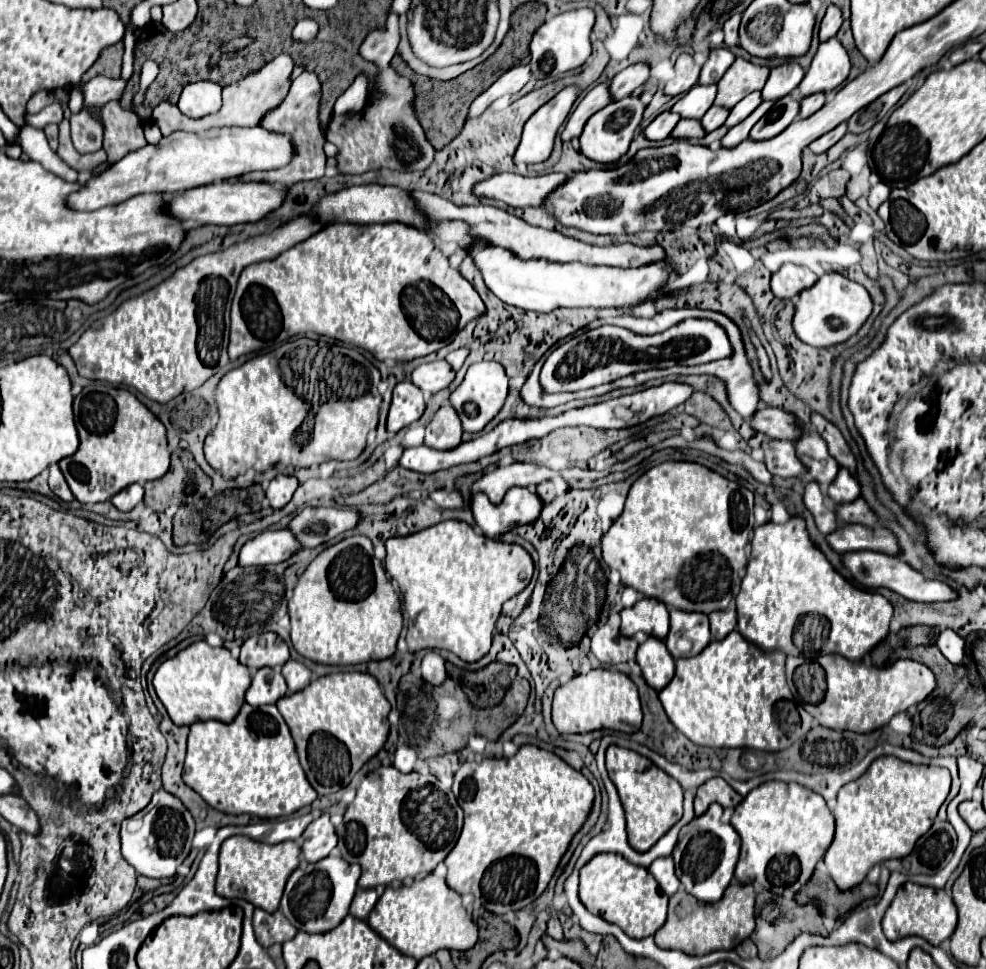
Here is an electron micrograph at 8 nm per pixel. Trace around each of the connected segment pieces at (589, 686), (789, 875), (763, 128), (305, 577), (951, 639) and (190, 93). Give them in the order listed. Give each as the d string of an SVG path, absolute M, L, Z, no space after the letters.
M591 670L559 686L553 696L553 724L561 734L585 734L593 730L617 730L633 734L641 728L641 702L637 686L623 674L613 670Z
M765 782L761 786L757 786L755 790L751 790L745 800L735 808L733 818L731 818L731 826L737 830L737 834L741 836L741 856L735 868L735 878L741 884L761 884L765 890L773 892L773 894L783 894L787 888L791 894L797 894L811 878L815 864L819 862L819 858L823 858L823 854L827 852L829 844L833 842L833 832L835 832L835 820L831 810L827 808L825 800L791 782Z
M783 96L775 102L775 106L753 126L749 132L751 140L769 140L783 132L797 118L797 100L791 96Z
M351 536L351 538L345 538L329 548L325 548L309 566L307 570L301 574L301 578L297 580L297 586L293 590L293 598L289 600L287 604L289 608L289 618L291 618L291 642L293 642L293 648L297 650L297 654L301 654L303 658L311 660L311 662L317 662L317 664L331 664L331 666L349 666L349 664L361 664L361 662L369 662L369 660L385 660L389 656L395 654L395 644L397 644L397 638L401 634L401 628L403 628L403 616L401 616L401 610L399 610L399 598L391 586L391 582L387 580L385 576L385 568L383 568L383 562L377 560L373 556L373 544L369 538L365 536Z
M943 630L939 634L937 646L941 650L941 654L951 662L951 664L963 664L965 658L965 640L953 632L953 630Z
M207 80L191 82L183 88L177 106L189 118L213 114L217 108L221 108L221 86Z

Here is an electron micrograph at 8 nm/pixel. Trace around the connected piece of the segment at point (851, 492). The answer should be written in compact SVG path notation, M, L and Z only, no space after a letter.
M839 468L835 480L829 484L829 490L827 490L829 498L833 498L837 504L845 502L845 500L855 500L859 498L861 490L859 490L859 484L857 480L851 476L851 472L847 468Z

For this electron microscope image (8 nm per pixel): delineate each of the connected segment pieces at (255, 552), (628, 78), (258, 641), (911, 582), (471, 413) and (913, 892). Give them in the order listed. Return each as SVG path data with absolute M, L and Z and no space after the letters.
M289 528L265 530L253 540L243 544L239 554L239 564L241 566L279 564L299 550L301 550L301 542Z
M633 64L625 70L621 70L611 82L609 82L609 92L613 100L621 100L629 96L637 86L641 86L649 78L649 66L645 64Z
M265 632L247 638L241 646L239 656L239 662L249 668L263 668L263 666L275 668L283 666L287 660L289 660L289 648L275 632Z
M873 550L845 552L845 554L841 554L841 562L859 584L863 584L867 588L889 588L913 602L945 602L945 600L953 600L953 596L957 596L957 592L953 588L949 588L945 582L927 580L923 574L915 572L911 566L907 566L897 556L889 556L885 552L873 552Z
M479 362L469 366L465 380L461 382L461 386L451 394L451 404L457 410L461 422L463 422L463 430L465 432L481 432L503 408L507 392L509 392L509 378L503 370L501 364L497 362Z
M907 882L905 886L899 888L895 900L891 902L889 910L883 916L883 932L893 942L905 936L921 936L929 944L939 946L953 934L955 926L957 926L957 908L951 896L947 896L943 890L919 886L913 882Z

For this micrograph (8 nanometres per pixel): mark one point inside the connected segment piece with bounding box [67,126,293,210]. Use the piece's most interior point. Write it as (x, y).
(183, 160)

